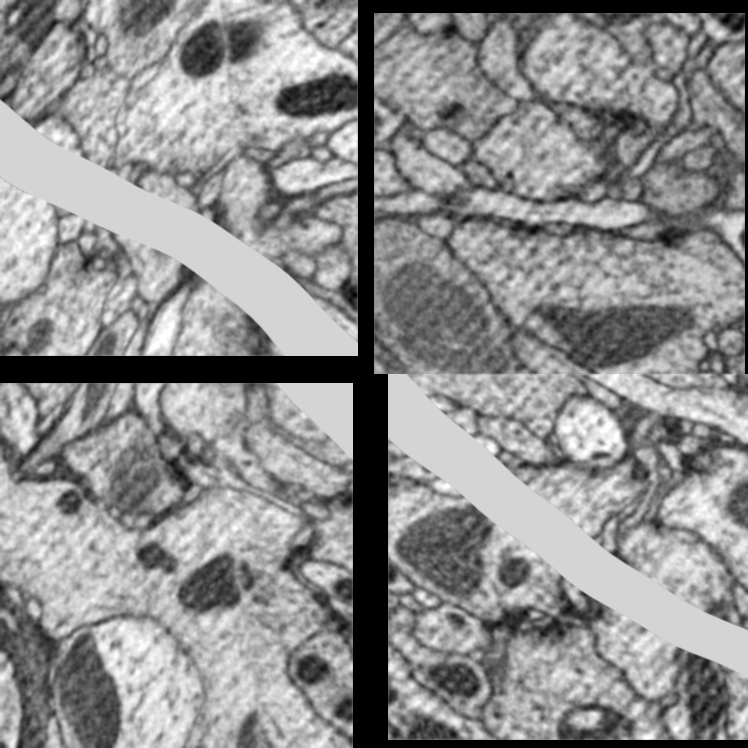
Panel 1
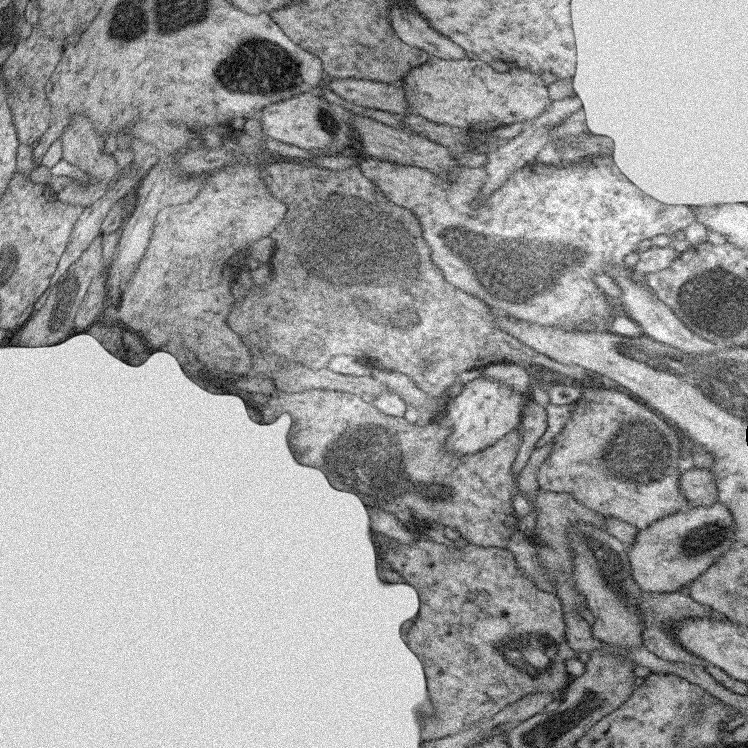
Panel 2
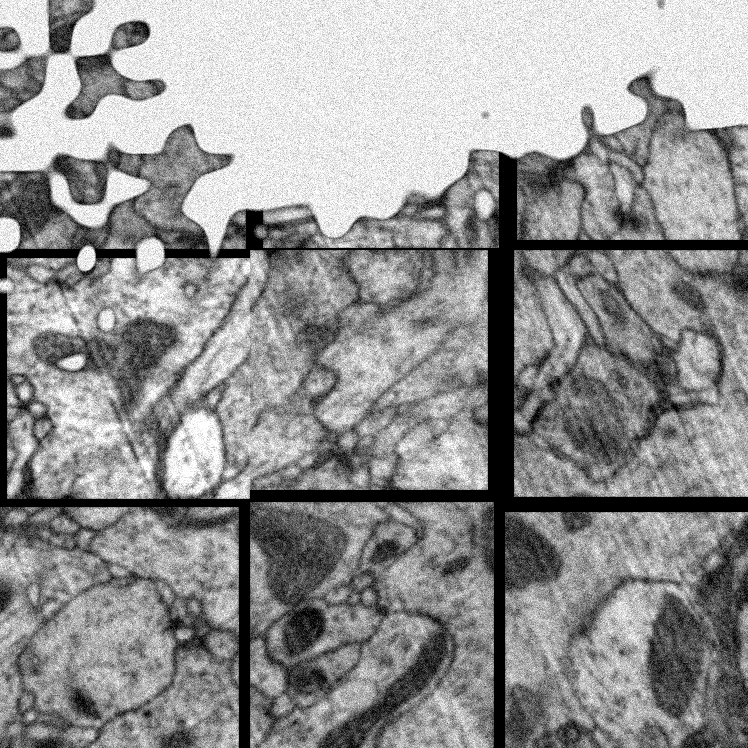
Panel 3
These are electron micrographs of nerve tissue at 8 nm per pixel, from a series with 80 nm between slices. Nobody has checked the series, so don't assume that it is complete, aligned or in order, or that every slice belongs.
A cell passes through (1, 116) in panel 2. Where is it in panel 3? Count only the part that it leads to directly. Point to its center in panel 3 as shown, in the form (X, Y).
(690, 177)

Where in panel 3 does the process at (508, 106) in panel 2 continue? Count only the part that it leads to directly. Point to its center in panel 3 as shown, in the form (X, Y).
(182, 184)

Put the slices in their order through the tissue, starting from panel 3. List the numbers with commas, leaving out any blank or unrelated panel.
3, 1, 2

